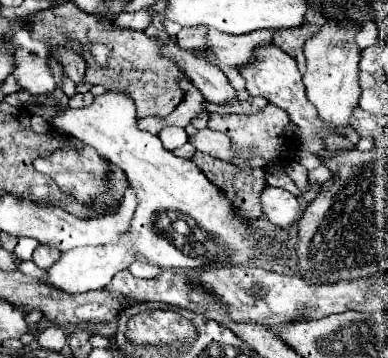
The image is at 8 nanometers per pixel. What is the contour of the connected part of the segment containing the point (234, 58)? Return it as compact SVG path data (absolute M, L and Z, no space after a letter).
M208 29L206 49L210 49L210 57L214 57L214 61L210 63L222 69L222 73L226 73L234 89L244 89L242 77L234 67L244 65L254 55L254 49L258 45L272 43L272 35L274 31L266 31L266 29L246 35L226 35L226 33L218 33L216 29Z

